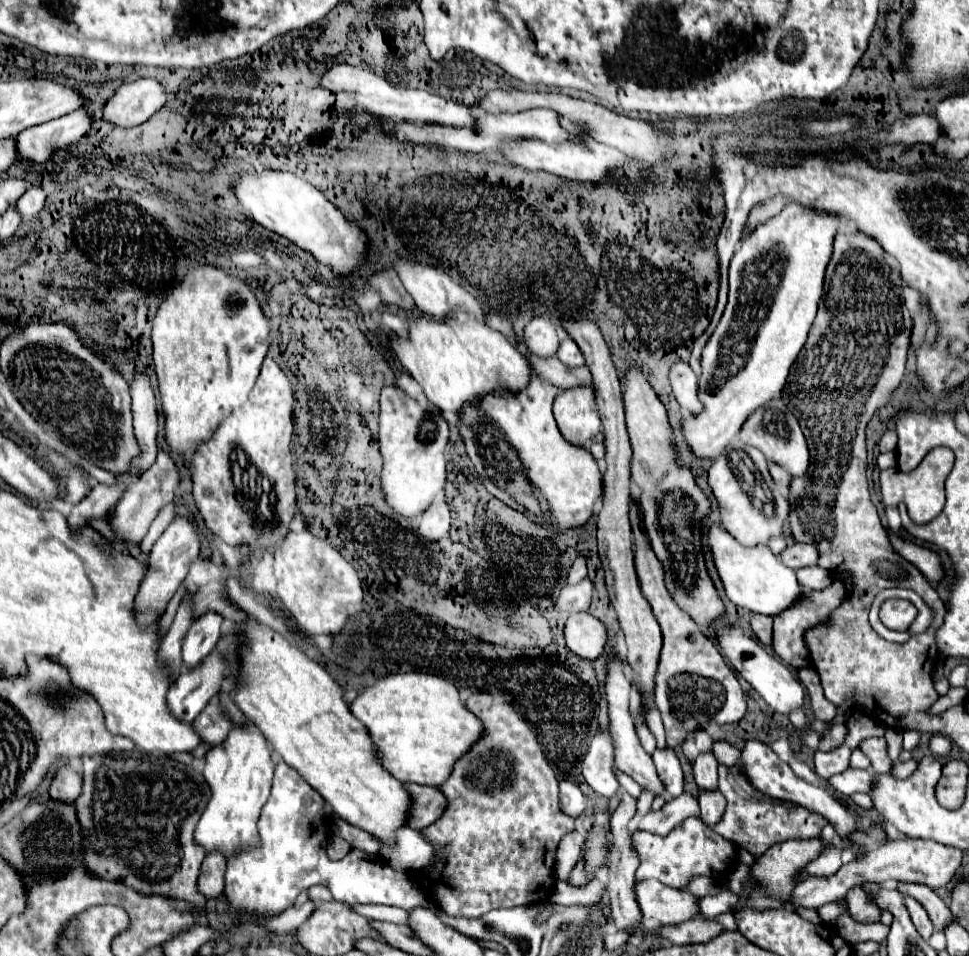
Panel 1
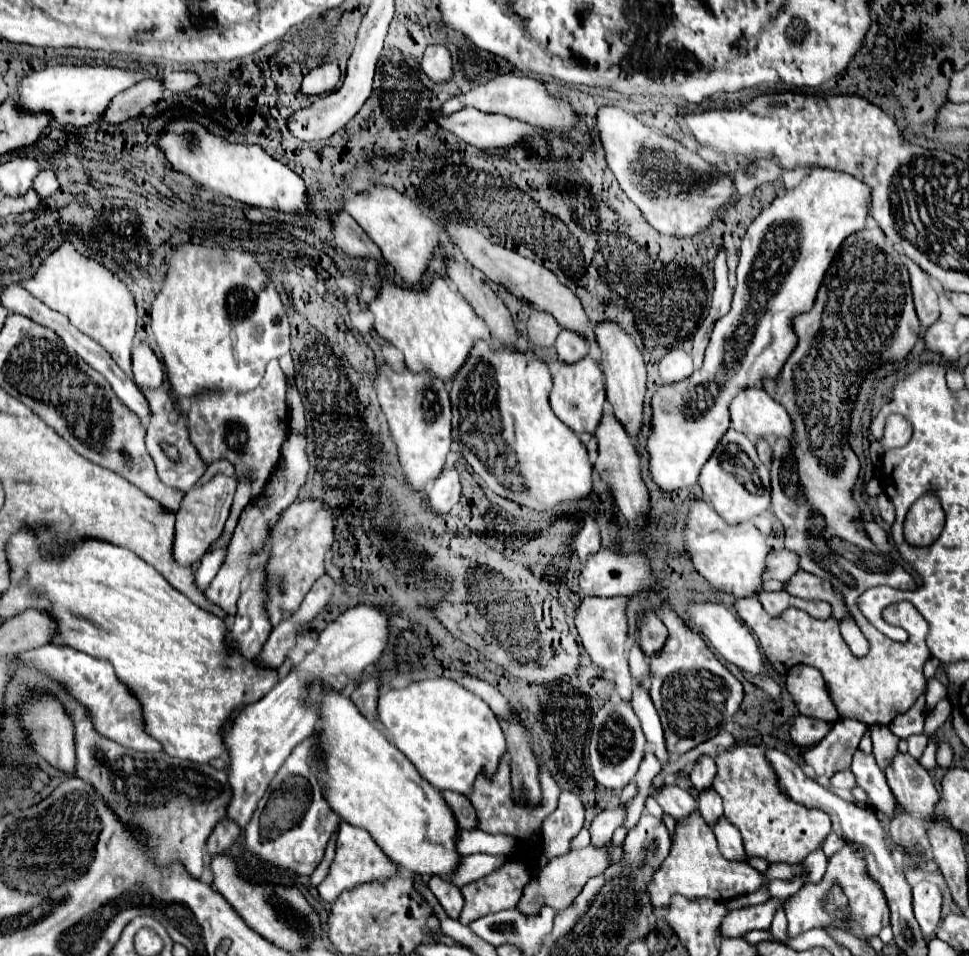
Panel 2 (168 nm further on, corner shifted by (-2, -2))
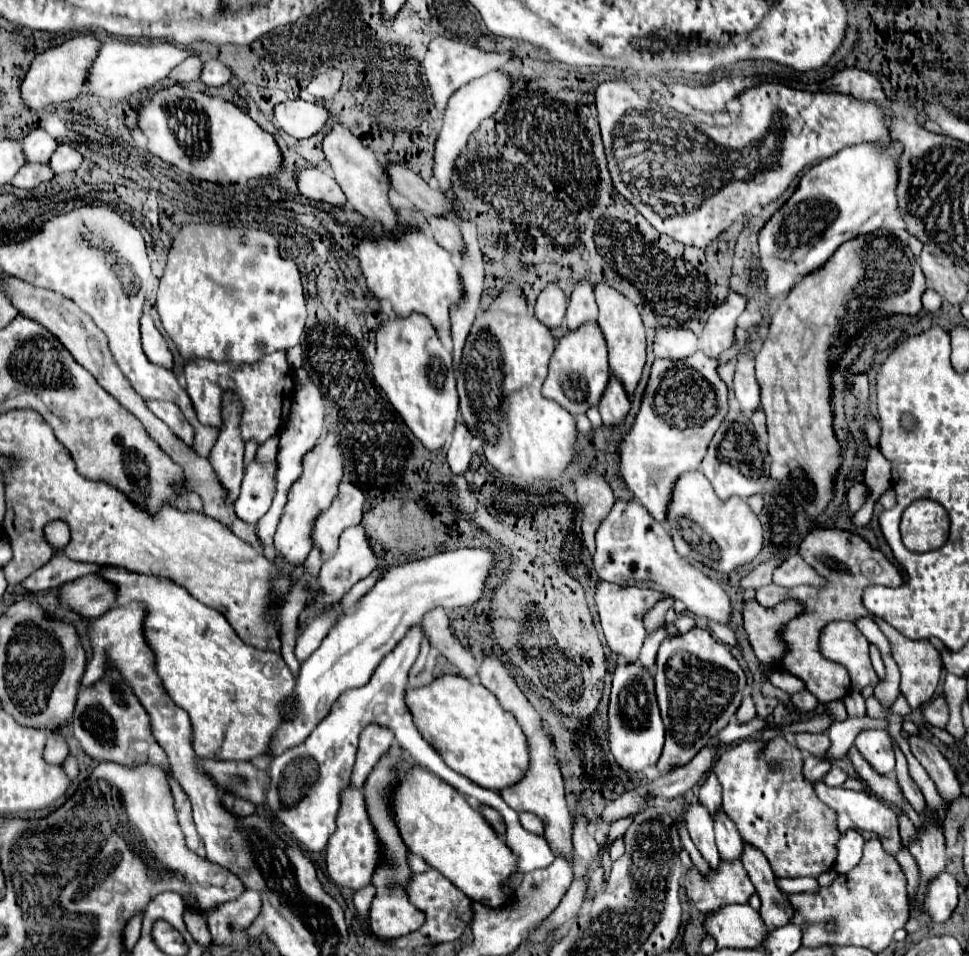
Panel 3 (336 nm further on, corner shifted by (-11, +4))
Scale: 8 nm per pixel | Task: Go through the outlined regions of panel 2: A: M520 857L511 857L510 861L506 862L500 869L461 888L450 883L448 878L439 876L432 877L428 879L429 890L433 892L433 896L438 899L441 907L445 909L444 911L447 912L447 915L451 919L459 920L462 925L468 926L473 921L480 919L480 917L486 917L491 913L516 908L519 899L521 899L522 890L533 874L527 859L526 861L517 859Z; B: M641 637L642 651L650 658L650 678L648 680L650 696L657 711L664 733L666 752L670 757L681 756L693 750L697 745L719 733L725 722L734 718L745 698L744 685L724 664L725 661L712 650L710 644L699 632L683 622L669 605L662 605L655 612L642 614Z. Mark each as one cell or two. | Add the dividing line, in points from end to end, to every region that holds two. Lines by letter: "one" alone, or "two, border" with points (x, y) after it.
A: two, border (461, 888), (460, 893), (464, 902), (458, 916), (459, 919)
B: two, border (655, 611), (667, 628), (667, 638), (661, 647), (649, 657)

